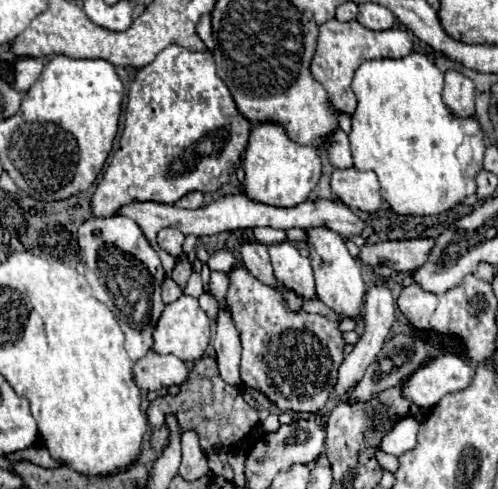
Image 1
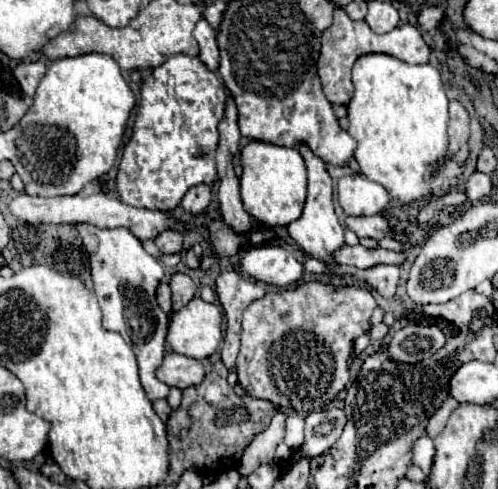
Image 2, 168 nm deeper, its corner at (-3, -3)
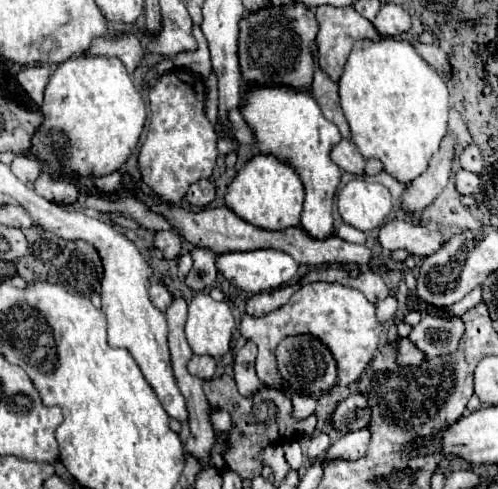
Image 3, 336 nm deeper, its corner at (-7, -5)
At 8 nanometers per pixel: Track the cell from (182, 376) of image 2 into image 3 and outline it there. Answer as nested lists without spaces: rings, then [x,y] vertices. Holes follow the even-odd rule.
[[[193,356],[191,362],[187,364],[187,368],[189,368],[189,372],[195,374],[197,378],[209,380],[209,378],[213,378],[213,374],[215,374],[215,370],[217,370],[217,362],[215,362],[215,358],[211,358],[211,356]]]

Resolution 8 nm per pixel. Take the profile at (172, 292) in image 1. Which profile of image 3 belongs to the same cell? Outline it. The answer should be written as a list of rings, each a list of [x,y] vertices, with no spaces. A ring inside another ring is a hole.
[[[153,282],[153,284],[149,286],[149,298],[151,298],[153,306],[159,308],[161,312],[165,312],[165,310],[169,308],[169,304],[171,304],[171,296],[169,296],[167,288],[161,286],[161,284],[157,284],[157,282]]]

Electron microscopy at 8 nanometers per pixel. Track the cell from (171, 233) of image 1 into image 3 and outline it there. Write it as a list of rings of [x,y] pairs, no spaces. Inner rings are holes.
[[[175,230],[157,232],[153,238],[153,244],[163,252],[165,260],[173,260],[181,254],[181,236]]]

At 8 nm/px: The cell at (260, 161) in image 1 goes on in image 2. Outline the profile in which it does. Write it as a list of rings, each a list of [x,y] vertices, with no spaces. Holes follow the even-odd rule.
[[[251,140],[241,150],[241,198],[247,212],[263,224],[287,226],[301,216],[307,196],[307,166],[297,148],[275,146],[261,140]]]

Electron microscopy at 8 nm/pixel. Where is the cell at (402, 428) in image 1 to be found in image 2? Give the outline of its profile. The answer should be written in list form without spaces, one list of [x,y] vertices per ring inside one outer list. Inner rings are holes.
[[[421,436],[421,438],[413,440],[413,444],[411,444],[413,464],[419,466],[423,472],[429,472],[429,468],[431,468],[431,460],[433,460],[433,454],[435,454],[435,448],[433,448],[429,436]]]

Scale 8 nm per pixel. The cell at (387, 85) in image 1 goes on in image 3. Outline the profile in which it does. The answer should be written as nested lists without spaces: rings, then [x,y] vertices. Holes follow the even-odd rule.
[[[391,36],[381,40],[355,40],[339,78],[339,98],[359,152],[365,158],[379,158],[385,164],[385,172],[405,184],[427,170],[429,158],[435,154],[435,150],[439,150],[439,144],[447,134],[447,84],[443,76],[435,72],[407,40],[395,40]]]

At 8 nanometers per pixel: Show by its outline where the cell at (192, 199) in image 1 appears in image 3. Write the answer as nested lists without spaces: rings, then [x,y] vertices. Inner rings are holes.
[[[199,180],[195,182],[189,190],[187,190],[187,196],[185,196],[193,206],[199,206],[199,208],[205,208],[207,204],[213,202],[215,198],[215,186],[209,182],[209,180]]]

